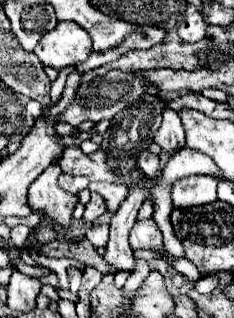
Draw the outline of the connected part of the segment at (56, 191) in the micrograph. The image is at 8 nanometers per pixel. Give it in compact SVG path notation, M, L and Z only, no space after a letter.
M49 166L39 174L39 180L31 184L27 200L33 212L43 212L57 226L67 228L71 224L71 214L77 204L77 196L59 188L57 178L61 174L59 166Z

